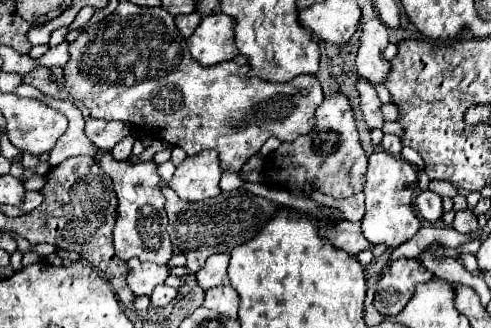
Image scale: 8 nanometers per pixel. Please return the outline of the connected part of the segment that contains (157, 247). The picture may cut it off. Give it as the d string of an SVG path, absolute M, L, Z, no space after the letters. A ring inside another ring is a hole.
M98 149L96 153L96 163L98 167L108 173L114 185L114 193L118 197L118 207L116 207L116 223L114 223L114 249L116 255L124 261L130 261L132 257L140 259L142 263L156 263L156 265L166 265L168 259L172 257L172 243L166 231L166 209L164 209L164 195L162 187L166 181L158 175L156 163L154 161L114 161L108 151Z

